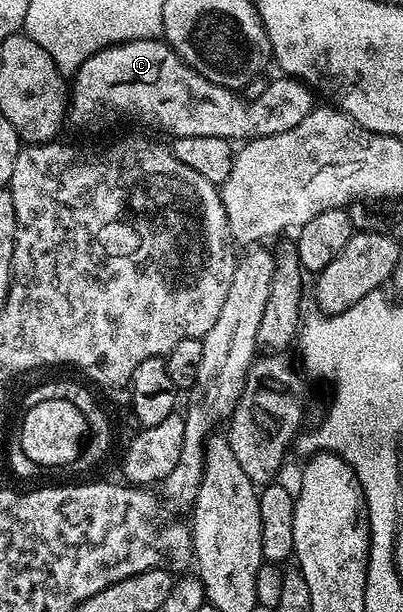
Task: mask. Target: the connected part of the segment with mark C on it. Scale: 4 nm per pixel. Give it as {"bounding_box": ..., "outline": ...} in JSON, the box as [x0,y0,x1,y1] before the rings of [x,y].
{"bounding_box":[68,38,316,142],"outline":[[[155,38],[153,40],[124,40],[121,44],[114,44],[111,48],[100,50],[96,54],[92,54],[86,61],[78,67],[77,72],[73,73],[72,83],[68,88],[68,120],[74,124],[90,124],[93,120],[110,120],[113,116],[119,116],[122,120],[135,120],[138,124],[147,124],[150,128],[159,128],[162,132],[167,132],[170,138],[175,136],[200,136],[206,138],[224,138],[231,142],[245,142],[254,140],[258,136],[271,136],[272,134],[284,134],[284,130],[292,130],[292,126],[296,126],[296,122],[304,122],[306,115],[316,107],[316,96],[313,91],[302,81],[293,78],[278,78],[282,80],[271,79],[264,94],[255,100],[247,100],[241,95],[236,94],[235,89],[225,88],[219,84],[213,84],[206,77],[202,77],[196,70],[185,64],[184,61],[170,48],[165,39]]]}

